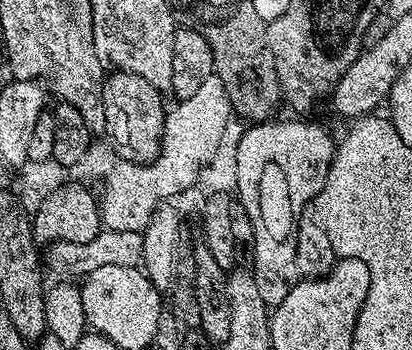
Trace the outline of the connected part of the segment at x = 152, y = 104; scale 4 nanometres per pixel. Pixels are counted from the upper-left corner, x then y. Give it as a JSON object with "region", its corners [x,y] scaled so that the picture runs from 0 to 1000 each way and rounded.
{"region":[[[277,203],[250,229],[248,280],[257,380],[277,400],[277,426],[294,457],[318,460],[330,471],[354,471],[383,451],[408,320],[405,303],[393,303],[393,277],[388,257],[369,249],[359,226],[328,209]]]}

